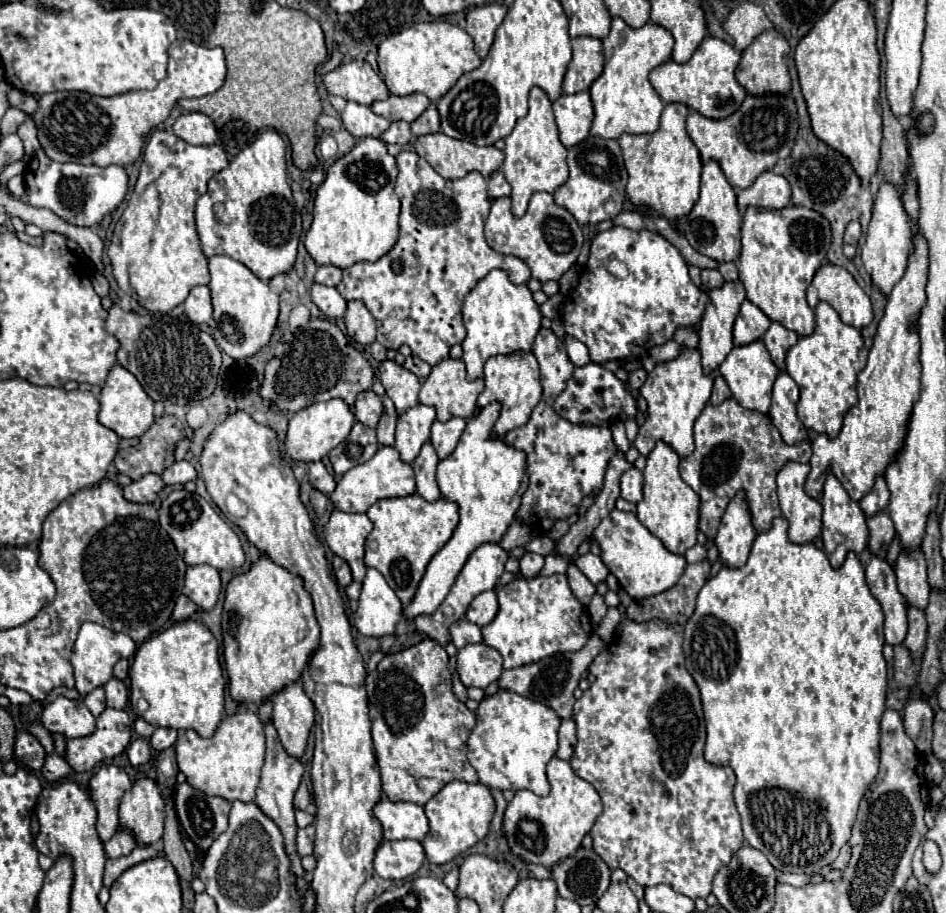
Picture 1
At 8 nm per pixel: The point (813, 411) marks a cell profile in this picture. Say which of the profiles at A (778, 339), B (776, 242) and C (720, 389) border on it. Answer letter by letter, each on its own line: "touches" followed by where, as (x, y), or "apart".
A: touches (786, 353)
B: touches (813, 328)
C: apart

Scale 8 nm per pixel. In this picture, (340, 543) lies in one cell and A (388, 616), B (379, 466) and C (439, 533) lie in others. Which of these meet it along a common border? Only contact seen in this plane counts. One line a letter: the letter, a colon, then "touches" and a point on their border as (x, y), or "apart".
A: touches (364, 575)
B: touches (349, 512)
C: touches (366, 539)

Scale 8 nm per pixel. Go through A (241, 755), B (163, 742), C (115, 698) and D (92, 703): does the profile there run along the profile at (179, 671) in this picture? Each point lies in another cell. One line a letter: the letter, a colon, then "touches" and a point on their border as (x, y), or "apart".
A: touches (200, 734)
B: touches (169, 727)
C: touches (129, 691)
D: apart

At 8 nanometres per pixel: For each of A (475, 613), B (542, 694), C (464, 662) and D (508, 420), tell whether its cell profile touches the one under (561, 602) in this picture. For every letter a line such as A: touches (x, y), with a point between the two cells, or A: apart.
A: touches (496, 611)
B: touches (551, 655)
C: touches (496, 650)
D: apart

